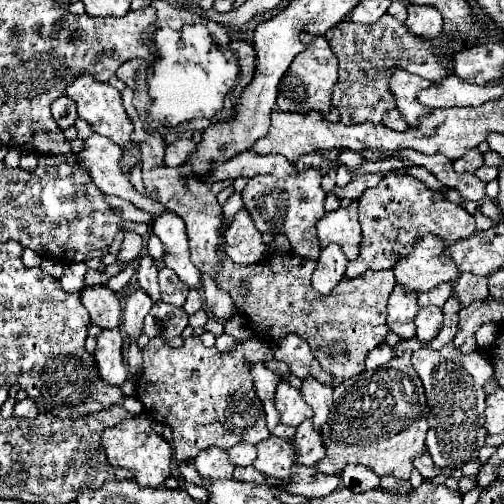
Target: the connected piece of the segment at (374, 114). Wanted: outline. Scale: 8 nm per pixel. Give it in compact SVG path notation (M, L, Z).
M384 14L380 20L376 20L374 24L356 24L352 20L342 20L340 24L336 24L328 36L330 46L338 58L338 82L334 86L334 94L332 94L332 102L334 106L340 110L340 122L342 124L358 124L358 122L374 122L380 124L382 116L396 108L394 96L388 90L388 80L392 76L392 72L396 68L408 70L412 74L418 74L422 78L428 78L432 82L442 80L444 78L444 68L448 68L448 64L442 64L438 60L438 50L432 48L430 42L424 42L424 38L418 38L414 34L408 32L406 24L398 22L394 16Z

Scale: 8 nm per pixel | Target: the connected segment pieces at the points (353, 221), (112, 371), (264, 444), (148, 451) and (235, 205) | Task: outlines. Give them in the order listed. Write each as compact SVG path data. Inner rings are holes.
M352 200L352 206L328 212L322 220L318 220L318 238L322 246L336 242L350 260L358 258L358 248L362 240L362 230L358 222L358 202Z
M118 328L102 330L102 334L96 338L94 360L102 382L120 386L128 378L128 370L122 360L122 334Z
M270 436L256 444L258 458L254 460L254 468L268 478L274 480L290 480L290 468L296 462L296 454L288 440Z
M136 416L130 420L124 420L116 424L114 428L104 430L102 434L102 446L106 450L108 462L116 468L128 468L134 472L134 480L140 486L150 488L162 488L166 478L172 472L172 448L170 444L152 430L152 420L148 416Z
M232 194L226 200L226 204L222 206L222 210L224 210L224 220L230 224L234 220L234 216L242 210L242 196L240 194Z

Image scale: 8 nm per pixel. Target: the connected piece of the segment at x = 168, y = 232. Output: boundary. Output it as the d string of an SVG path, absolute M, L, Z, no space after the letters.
M162 212L152 222L152 234L164 244L164 264L172 268L190 288L198 288L200 272L194 264L190 264L188 236L182 218L174 216L172 212Z

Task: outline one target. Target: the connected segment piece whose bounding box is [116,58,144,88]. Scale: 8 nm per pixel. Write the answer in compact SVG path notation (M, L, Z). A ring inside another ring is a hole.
M134 58L134 60L130 60L130 62L126 62L126 64L122 64L120 68L118 68L118 72L116 72L116 76L128 86L128 88L134 88L134 76L136 76L136 70L138 70L138 66L142 64L144 60L142 58Z

